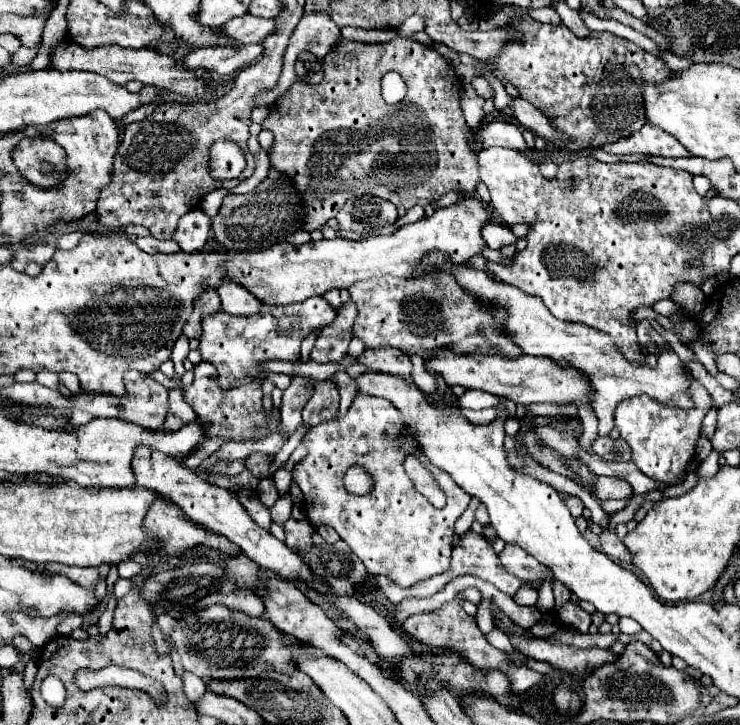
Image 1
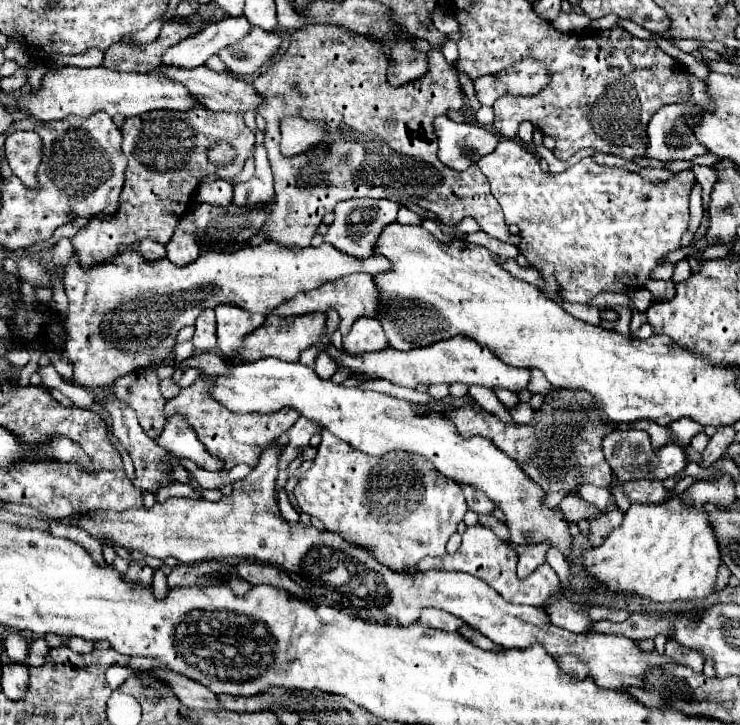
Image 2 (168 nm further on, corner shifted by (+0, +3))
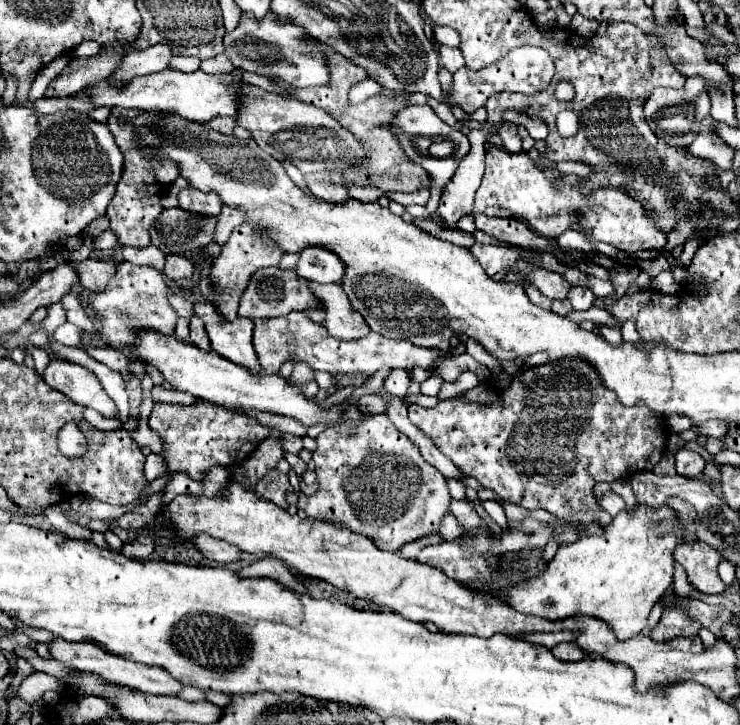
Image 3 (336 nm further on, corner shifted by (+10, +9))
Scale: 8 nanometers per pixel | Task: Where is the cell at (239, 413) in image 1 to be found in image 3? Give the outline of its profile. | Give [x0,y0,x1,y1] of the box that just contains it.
[148,400,272,480]

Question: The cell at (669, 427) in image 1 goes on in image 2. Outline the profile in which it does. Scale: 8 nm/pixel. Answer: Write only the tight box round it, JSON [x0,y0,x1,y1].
[670,418,704,446]

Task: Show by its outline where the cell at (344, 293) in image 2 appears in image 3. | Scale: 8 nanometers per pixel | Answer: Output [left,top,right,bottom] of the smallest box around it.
[238,268,322,320]

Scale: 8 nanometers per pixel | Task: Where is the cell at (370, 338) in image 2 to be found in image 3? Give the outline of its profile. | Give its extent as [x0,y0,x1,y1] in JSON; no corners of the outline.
[312,282,370,340]

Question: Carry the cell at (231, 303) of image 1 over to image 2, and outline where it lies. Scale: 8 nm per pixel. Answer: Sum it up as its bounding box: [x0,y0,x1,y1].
[216,306,266,358]

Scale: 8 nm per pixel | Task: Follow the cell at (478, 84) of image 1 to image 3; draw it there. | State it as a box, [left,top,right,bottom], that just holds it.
[446,46,554,112]

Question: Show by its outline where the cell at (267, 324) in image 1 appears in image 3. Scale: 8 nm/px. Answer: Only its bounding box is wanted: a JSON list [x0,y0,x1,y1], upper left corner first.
[252,312,454,376]

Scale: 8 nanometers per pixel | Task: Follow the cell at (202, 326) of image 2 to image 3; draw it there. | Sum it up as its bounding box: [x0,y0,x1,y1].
[190,316,212,352]

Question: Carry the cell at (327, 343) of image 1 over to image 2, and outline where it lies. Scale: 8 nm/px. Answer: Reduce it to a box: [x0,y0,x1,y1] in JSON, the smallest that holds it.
[314,354,336,378]

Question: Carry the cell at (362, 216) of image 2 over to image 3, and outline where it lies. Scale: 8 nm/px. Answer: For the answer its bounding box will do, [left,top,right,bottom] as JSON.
[296,248,344,282]

